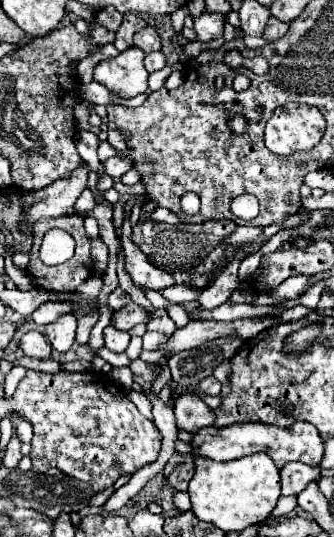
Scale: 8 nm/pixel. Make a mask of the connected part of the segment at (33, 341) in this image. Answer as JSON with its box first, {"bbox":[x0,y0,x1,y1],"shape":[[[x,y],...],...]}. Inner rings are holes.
{"bbox":[19,331,52,359],"shape":[[[29,331],[20,339],[19,348],[24,355],[34,359],[50,359],[52,347],[48,345],[48,339],[38,331]]]}

